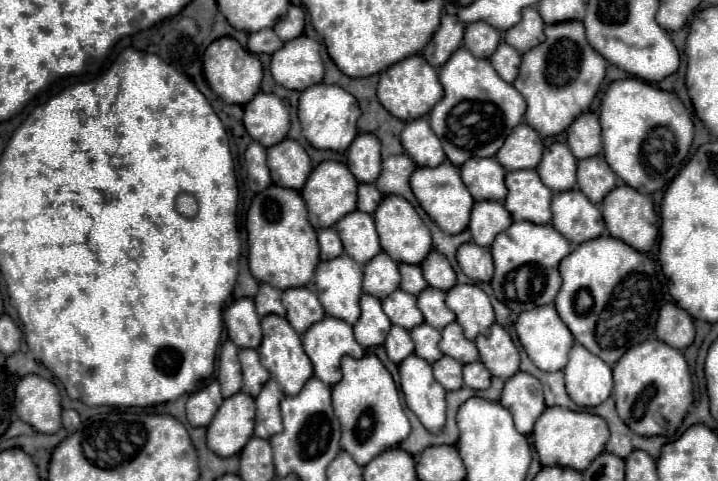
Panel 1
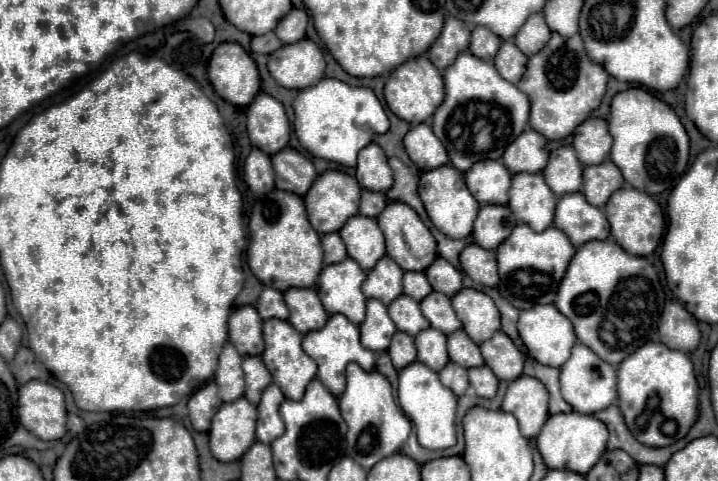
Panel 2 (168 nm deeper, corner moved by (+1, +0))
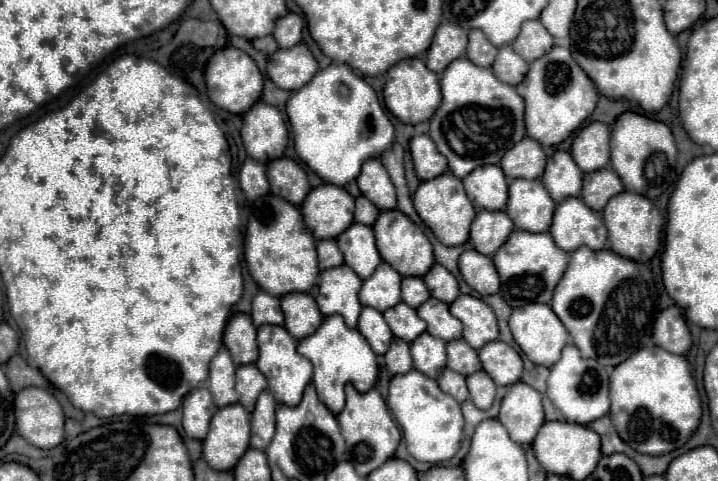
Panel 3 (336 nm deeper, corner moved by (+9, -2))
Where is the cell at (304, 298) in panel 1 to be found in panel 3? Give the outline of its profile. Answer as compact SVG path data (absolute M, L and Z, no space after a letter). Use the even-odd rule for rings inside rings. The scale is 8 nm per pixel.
M292 292L292 296L282 296L282 312L286 318L284 328L296 338L302 340L316 332L324 316L318 310L316 300L304 292Z

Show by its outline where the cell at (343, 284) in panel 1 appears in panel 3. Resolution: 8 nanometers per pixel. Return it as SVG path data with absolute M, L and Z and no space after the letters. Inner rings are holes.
M346 264L324 270L320 274L320 296L316 298L320 312L324 316L340 314L348 328L356 328L362 312L362 304L358 300L360 286L362 280Z

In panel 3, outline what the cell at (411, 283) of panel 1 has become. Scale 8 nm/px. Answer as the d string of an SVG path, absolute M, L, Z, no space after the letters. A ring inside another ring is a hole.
M402 278L402 302L406 302L412 308L418 308L428 298L430 292L422 278Z

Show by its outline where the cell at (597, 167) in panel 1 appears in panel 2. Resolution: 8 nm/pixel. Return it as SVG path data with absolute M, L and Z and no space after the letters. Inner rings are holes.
M604 160L602 164L584 168L582 192L588 198L588 202L592 202L598 208L602 208L608 202L610 194L616 192L622 184L624 178L612 160Z

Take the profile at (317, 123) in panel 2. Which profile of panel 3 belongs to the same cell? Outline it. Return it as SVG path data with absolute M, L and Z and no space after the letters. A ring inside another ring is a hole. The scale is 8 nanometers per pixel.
M330 64L286 102L292 124L294 150L324 182L346 186L356 180L362 164L378 158L394 144L394 126L386 116L370 84L366 84L348 64Z

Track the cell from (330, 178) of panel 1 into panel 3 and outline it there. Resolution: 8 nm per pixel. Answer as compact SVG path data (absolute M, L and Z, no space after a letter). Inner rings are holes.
M322 184L310 190L300 210L308 230L318 240L336 238L354 222L354 198L334 184Z

